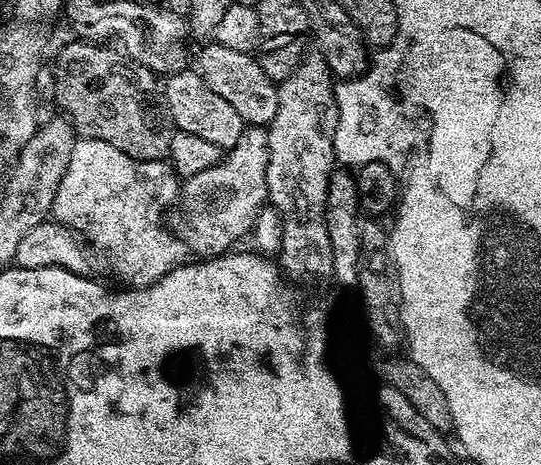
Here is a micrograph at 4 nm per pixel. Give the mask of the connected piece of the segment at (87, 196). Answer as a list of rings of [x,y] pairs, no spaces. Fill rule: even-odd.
[[[79,138],[73,148],[73,156],[69,156],[69,168],[65,168],[65,176],[61,176],[57,196],[51,205],[51,214],[54,221],[75,231],[84,243],[89,244],[92,251],[100,250],[108,268],[123,281],[120,283],[124,287],[152,286],[158,278],[184,265],[189,258],[186,244],[179,238],[171,238],[170,232],[162,230],[154,218],[154,214],[173,205],[178,194],[180,197],[181,186],[175,181],[177,175],[166,161],[137,160],[125,156],[121,148],[105,144],[105,140]]]

